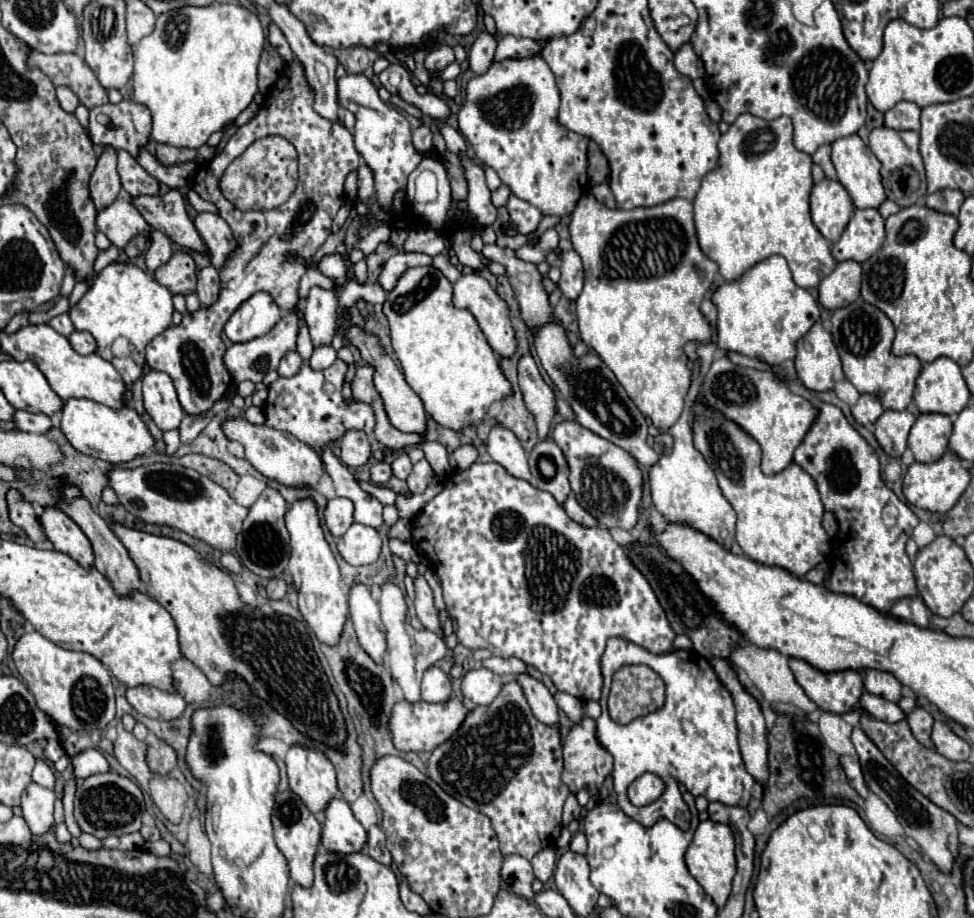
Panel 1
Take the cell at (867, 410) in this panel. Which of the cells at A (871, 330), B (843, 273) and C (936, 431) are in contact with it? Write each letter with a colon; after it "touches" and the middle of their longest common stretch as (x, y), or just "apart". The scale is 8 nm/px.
A: touches (876, 396)
B: apart
C: apart

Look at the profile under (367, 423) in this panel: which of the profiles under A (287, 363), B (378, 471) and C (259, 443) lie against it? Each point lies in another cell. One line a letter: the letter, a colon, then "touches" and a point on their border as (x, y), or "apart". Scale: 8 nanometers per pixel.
A: touches (293, 374)
B: apart
C: touches (292, 434)

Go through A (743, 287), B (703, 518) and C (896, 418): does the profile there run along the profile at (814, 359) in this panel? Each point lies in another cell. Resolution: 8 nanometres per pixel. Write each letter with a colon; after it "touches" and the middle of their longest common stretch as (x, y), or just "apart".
A: touches (803, 336)
B: apart
C: apart

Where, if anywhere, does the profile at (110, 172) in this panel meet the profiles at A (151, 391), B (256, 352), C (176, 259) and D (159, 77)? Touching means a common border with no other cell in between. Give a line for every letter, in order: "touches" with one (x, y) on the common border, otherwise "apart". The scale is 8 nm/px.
A: apart
B: apart
C: apart
D: apart

